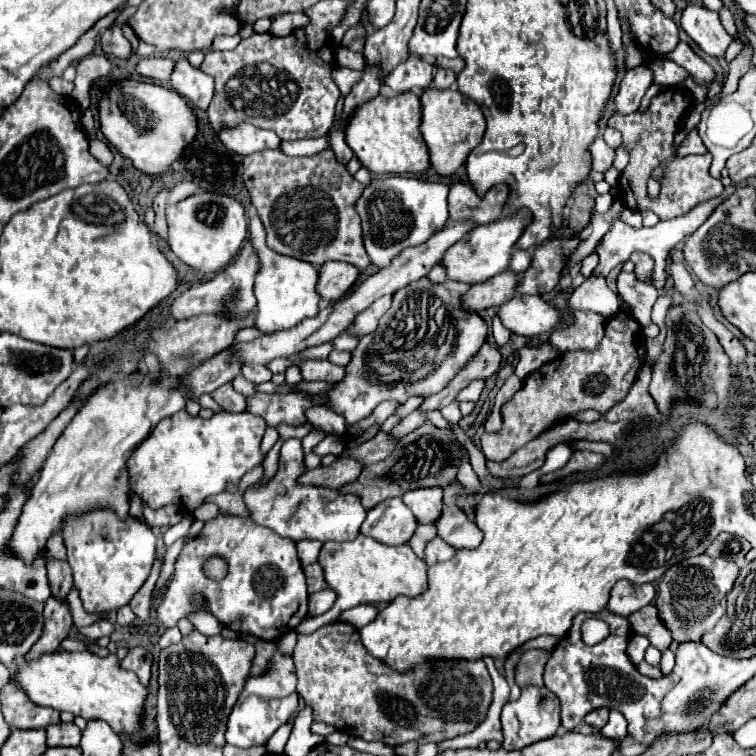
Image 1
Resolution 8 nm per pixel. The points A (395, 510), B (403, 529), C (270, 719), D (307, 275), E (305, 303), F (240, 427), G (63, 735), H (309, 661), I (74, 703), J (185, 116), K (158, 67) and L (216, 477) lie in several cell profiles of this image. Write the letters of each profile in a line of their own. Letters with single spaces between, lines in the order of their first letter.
A B
C
D E
F L
G
H
I
J
K

